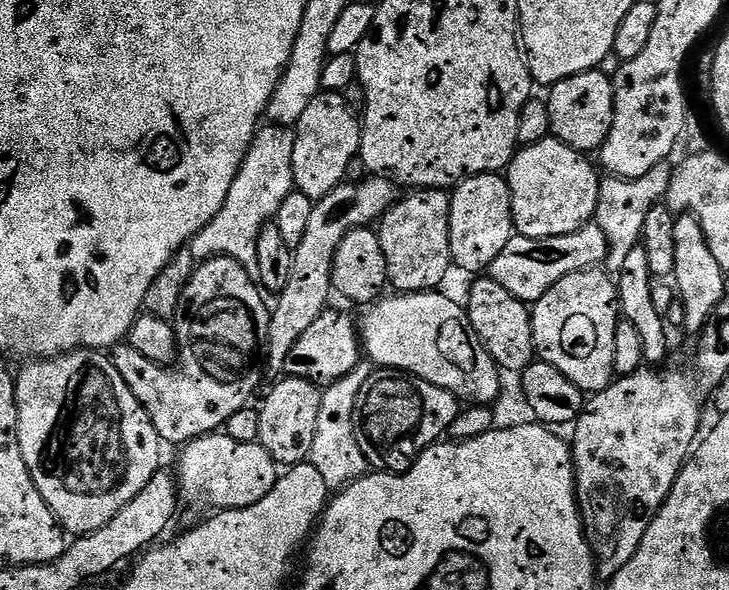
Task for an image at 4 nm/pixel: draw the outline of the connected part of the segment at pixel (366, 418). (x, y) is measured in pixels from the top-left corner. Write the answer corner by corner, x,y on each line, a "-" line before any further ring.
376,370
362,386
362,394
358,394
354,434
373,469
385,468
399,474
408,471
410,458
425,452
447,433
461,411
461,401
454,394
410,372

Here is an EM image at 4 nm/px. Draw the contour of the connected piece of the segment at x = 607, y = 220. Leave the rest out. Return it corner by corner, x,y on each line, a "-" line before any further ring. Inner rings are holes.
669,161
659,163
649,174
634,180
622,180
616,176
603,177
600,182
599,204
596,207
594,222
606,236
608,257
605,269
614,276
623,272
627,255
639,247
643,239
646,215
654,205
661,203
668,194
673,165

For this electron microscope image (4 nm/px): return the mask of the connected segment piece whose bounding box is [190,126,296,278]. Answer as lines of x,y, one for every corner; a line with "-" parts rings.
288,126
269,127
261,127
253,138
250,150
234,178
234,186
230,186
230,194
226,194
226,202
222,202
222,210
218,210
218,214
214,214
210,223
190,241
191,250
197,262
212,260
216,256
229,256
238,261
252,277
255,278
258,274
258,236
262,226
275,217
278,206
282,206
282,202
286,202
286,198
294,191
292,163
296,133

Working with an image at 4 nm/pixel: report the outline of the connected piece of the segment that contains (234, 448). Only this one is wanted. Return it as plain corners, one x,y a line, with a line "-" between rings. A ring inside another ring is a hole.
213,434
191,440
179,452
179,495
188,500
205,500
216,510
254,506
254,502
262,502
278,482
278,466
259,442
236,442
227,434

